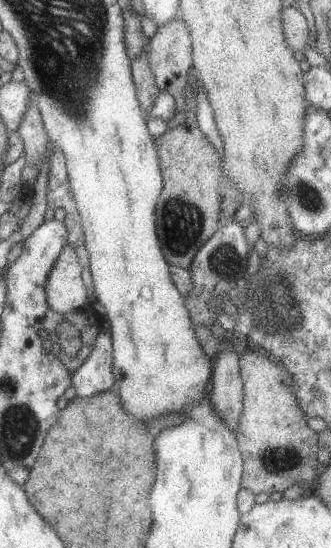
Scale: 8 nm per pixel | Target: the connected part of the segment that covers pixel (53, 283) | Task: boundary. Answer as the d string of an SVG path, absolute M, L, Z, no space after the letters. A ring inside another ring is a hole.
M66 244L57 257L45 285L49 307L60 315L88 307L88 292L76 250Z

